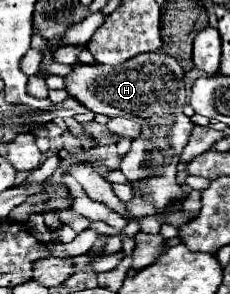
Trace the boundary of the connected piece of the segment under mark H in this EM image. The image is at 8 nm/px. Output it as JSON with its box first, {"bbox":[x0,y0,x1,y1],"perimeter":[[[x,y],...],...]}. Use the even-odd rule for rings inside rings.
{"bbox":[64,52,194,218],"perimeter":[[[148,52],[138,54],[136,58],[130,58],[130,62],[122,62],[122,66],[116,68],[102,64],[74,64],[72,72],[64,80],[68,94],[78,98],[78,102],[82,102],[88,110],[106,116],[134,114],[142,124],[142,134],[132,140],[130,152],[120,164],[120,170],[126,174],[130,184],[134,184],[134,198],[126,204],[128,212],[134,218],[164,216],[174,202],[182,202],[184,194],[180,184],[176,184],[176,166],[194,124],[182,112],[186,104],[186,88],[184,70],[180,64],[162,52]],[[150,180],[160,180],[160,188],[152,186]]]}

